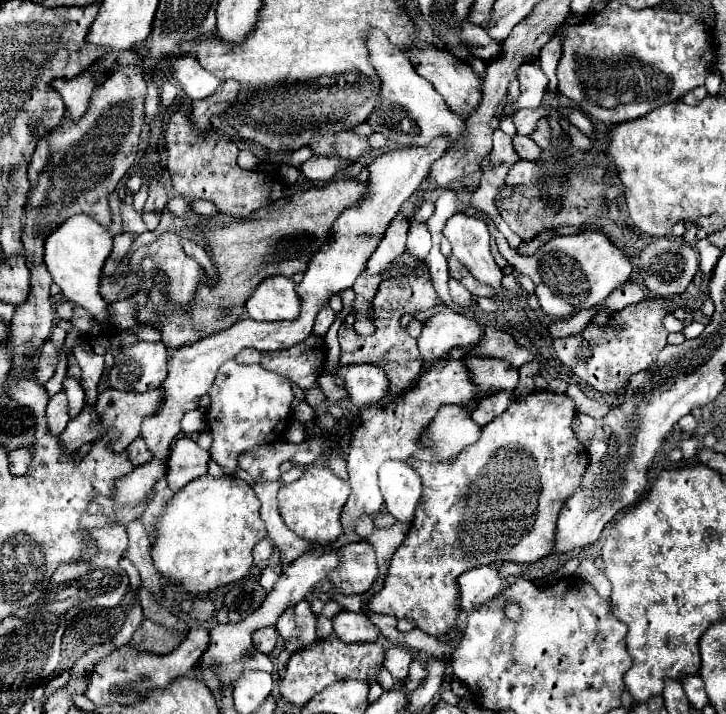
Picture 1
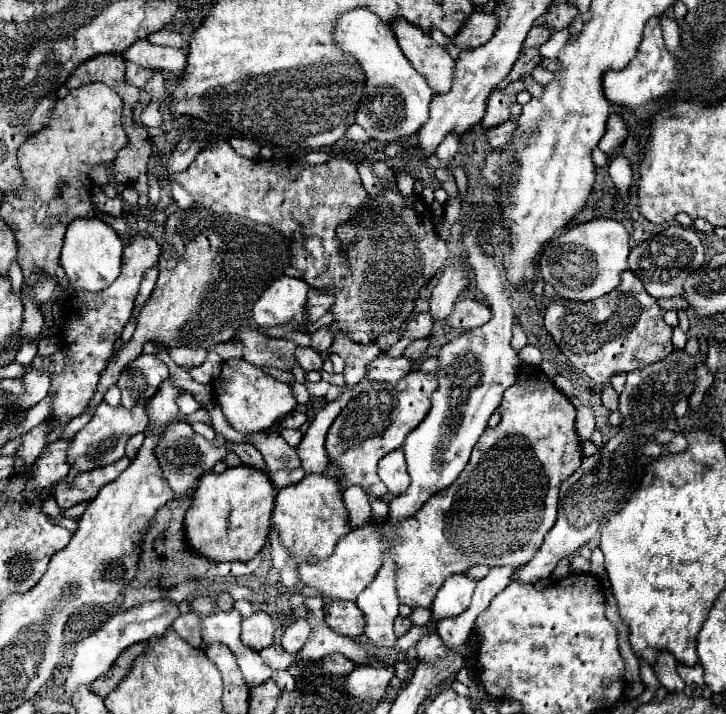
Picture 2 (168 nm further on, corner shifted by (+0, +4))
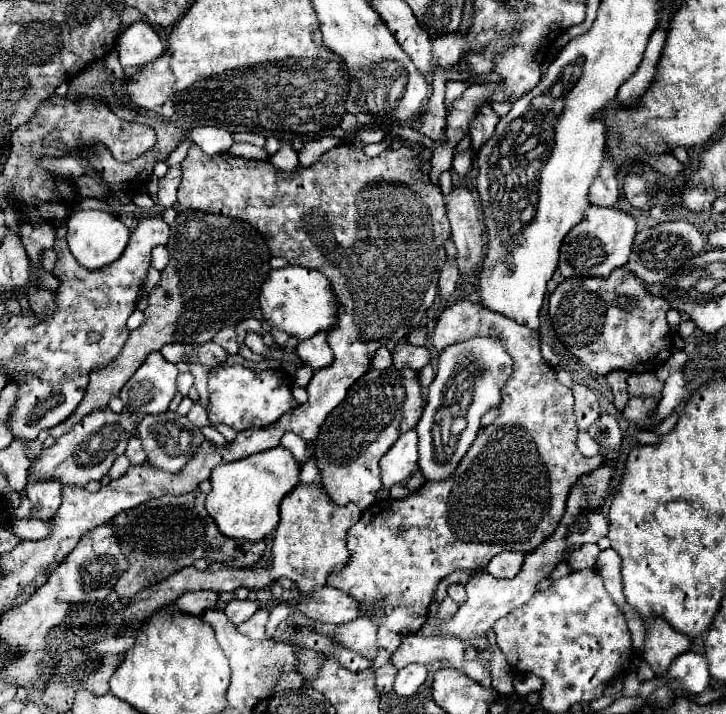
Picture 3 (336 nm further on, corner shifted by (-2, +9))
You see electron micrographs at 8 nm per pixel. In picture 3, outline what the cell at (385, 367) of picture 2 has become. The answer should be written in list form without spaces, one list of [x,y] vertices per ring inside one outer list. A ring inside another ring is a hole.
[[[397,344],[395,352],[393,352],[393,366],[395,368],[411,368],[411,370],[421,370],[423,366],[427,366],[431,360],[431,352],[427,350],[427,346],[413,346],[413,344]]]

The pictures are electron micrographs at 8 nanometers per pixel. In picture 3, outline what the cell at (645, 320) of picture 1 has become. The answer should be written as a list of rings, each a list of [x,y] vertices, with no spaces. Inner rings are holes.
[[[615,268],[609,278],[565,278],[549,296],[549,316],[559,340],[577,356],[591,372],[609,374],[613,370],[627,372],[655,372],[659,370],[673,350],[673,334],[665,320],[669,304],[663,298],[649,294],[637,276],[627,268]]]

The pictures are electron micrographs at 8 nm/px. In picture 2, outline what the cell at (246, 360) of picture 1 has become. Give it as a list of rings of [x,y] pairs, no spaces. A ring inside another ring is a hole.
[[[227,341],[227,343],[221,343],[215,347],[217,355],[227,361],[227,359],[233,359],[233,357],[241,357],[243,355],[243,345],[241,343],[233,343],[233,341]]]

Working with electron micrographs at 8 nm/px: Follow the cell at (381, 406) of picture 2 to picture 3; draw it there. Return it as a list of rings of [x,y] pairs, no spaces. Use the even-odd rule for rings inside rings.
[[[409,368],[369,370],[347,390],[345,400],[325,418],[313,444],[321,484],[331,502],[339,506],[353,502],[361,510],[375,502],[375,494],[381,488],[379,460],[403,430],[417,426],[423,406],[425,392],[419,384],[417,372]]]

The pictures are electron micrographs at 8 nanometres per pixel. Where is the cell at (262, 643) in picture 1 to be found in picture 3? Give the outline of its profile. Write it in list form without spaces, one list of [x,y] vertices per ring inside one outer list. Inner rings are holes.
[[[259,608],[247,622],[239,624],[237,630],[253,640],[265,640],[267,638],[267,634],[265,634],[267,620],[269,620],[269,608]]]

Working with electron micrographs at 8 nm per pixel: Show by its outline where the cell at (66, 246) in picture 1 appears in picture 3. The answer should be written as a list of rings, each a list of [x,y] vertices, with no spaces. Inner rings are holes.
[[[79,210],[71,216],[67,226],[67,244],[71,248],[71,254],[87,270],[97,270],[115,262],[123,254],[129,240],[129,228],[107,210]]]

